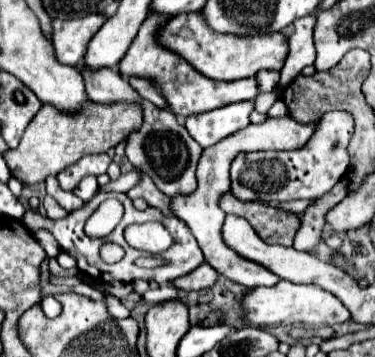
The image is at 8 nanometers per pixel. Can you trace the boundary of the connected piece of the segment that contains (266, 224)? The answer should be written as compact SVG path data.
M225 192L219 198L219 208L223 208L225 214L235 214L251 222L257 236L261 236L267 244L281 244L291 246L293 236L299 230L301 218L283 210L267 208L253 202L241 202L231 196L231 192Z

